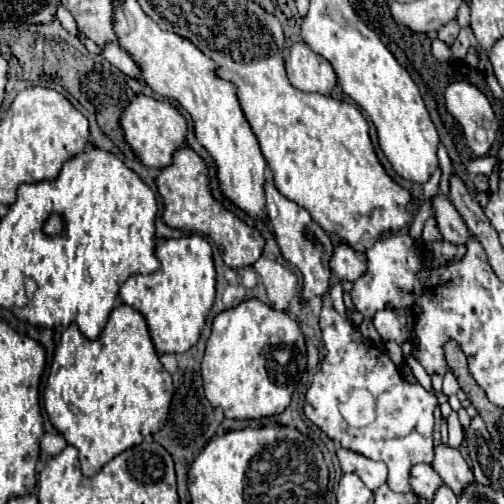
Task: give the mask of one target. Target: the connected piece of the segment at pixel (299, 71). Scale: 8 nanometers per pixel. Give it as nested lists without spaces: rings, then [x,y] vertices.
[[[305,42],[291,46],[285,60],[285,70],[291,84],[301,92],[329,94],[337,82],[333,66],[323,56],[313,52]]]

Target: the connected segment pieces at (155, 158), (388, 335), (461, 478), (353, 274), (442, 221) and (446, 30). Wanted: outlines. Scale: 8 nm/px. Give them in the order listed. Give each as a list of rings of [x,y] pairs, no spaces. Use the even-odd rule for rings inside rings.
[[[143,94],[135,96],[127,104],[127,108],[121,114],[119,124],[123,128],[123,136],[125,136],[127,146],[135,152],[139,162],[147,168],[163,168],[163,166],[171,164],[173,152],[183,144],[185,130],[187,130],[187,122],[177,112],[177,108],[171,106],[171,102],[155,100],[155,98],[143,96]]]
[[[381,310],[375,314],[373,324],[383,340],[393,340],[397,344],[409,340],[411,336],[411,316],[399,310]]]
[[[443,442],[435,446],[435,456],[433,456],[431,466],[457,496],[473,480],[473,472],[467,466],[467,462],[463,460],[461,452],[457,448],[451,448],[449,444],[443,444]]]
[[[337,242],[331,258],[331,270],[345,282],[355,282],[367,272],[367,258],[363,252],[353,250],[351,246]]]
[[[441,194],[431,198],[431,206],[433,206],[433,218],[439,224],[441,236],[453,244],[465,244],[471,232],[463,224],[463,218],[459,216],[459,212],[455,212],[455,206]]]
[[[449,20],[441,30],[439,30],[439,40],[443,40],[445,44],[453,44],[455,38],[459,34],[459,24],[457,20]]]

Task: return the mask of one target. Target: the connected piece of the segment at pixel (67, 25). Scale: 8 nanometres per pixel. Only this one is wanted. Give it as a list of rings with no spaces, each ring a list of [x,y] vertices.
[[[59,6],[59,10],[57,10],[57,20],[61,22],[61,26],[69,32],[69,34],[73,34],[73,36],[77,36],[77,38],[81,38],[81,30],[79,30],[79,26],[77,26],[77,22],[75,22],[75,18],[67,12],[67,8],[63,8],[63,6]]]

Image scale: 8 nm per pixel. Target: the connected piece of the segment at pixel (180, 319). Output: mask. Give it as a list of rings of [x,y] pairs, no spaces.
[[[191,234],[187,238],[163,240],[155,248],[155,256],[161,262],[161,268],[149,276],[135,274],[119,290],[123,304],[135,308],[143,314],[149,336],[159,354],[187,352],[199,340],[199,332],[205,326],[207,314],[215,300],[215,268],[209,242]]]

